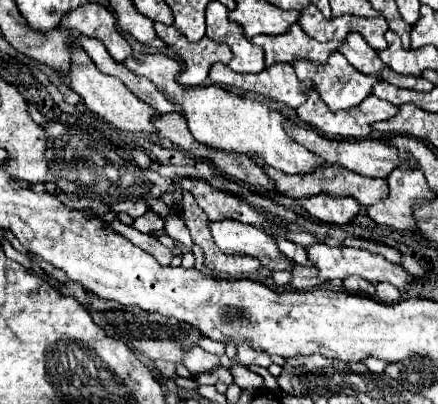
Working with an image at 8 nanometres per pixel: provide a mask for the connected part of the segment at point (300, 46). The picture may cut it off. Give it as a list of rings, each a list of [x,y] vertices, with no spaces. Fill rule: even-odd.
[[[293,24],[293,28],[289,28],[289,32],[285,32],[285,34],[279,34],[279,36],[261,34],[261,36],[255,36],[251,42],[265,50],[267,66],[271,66],[275,62],[293,64],[295,60],[303,60],[303,58],[325,64],[329,60],[329,56],[333,52],[337,52],[339,46],[343,44],[339,40],[317,42],[311,36],[307,36],[299,24]]]

